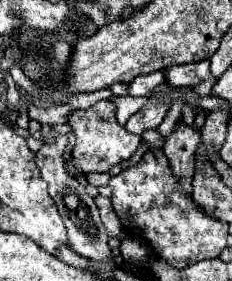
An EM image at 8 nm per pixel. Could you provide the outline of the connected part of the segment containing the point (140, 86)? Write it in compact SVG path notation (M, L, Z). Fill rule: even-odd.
M156 71L156 73L152 73L152 75L140 75L140 77L136 77L136 79L130 83L130 95L134 95L134 97L138 97L138 95L148 97L148 95L152 95L154 89L156 89L158 85L162 85L162 83L166 83L164 71Z

